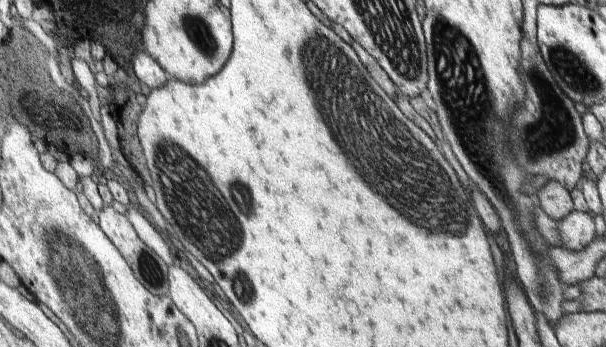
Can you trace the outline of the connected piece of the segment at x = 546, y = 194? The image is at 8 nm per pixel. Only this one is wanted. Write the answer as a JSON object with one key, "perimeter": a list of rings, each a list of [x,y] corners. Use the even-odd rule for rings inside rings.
{"perimeter":[[[549,180],[548,183],[541,188],[541,192],[537,197],[537,204],[553,218],[553,220],[563,220],[567,218],[573,209],[573,198],[571,198],[571,190],[560,182]]]}

